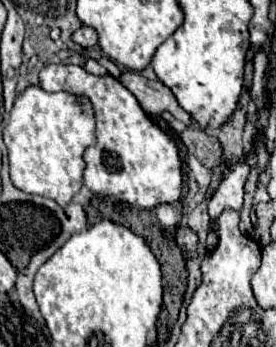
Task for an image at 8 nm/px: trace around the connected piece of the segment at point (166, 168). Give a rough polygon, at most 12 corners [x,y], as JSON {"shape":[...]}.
{"shape":[[56,63],[46,91],[86,95],[84,185],[152,209],[180,199],[178,145],[112,75]]}

